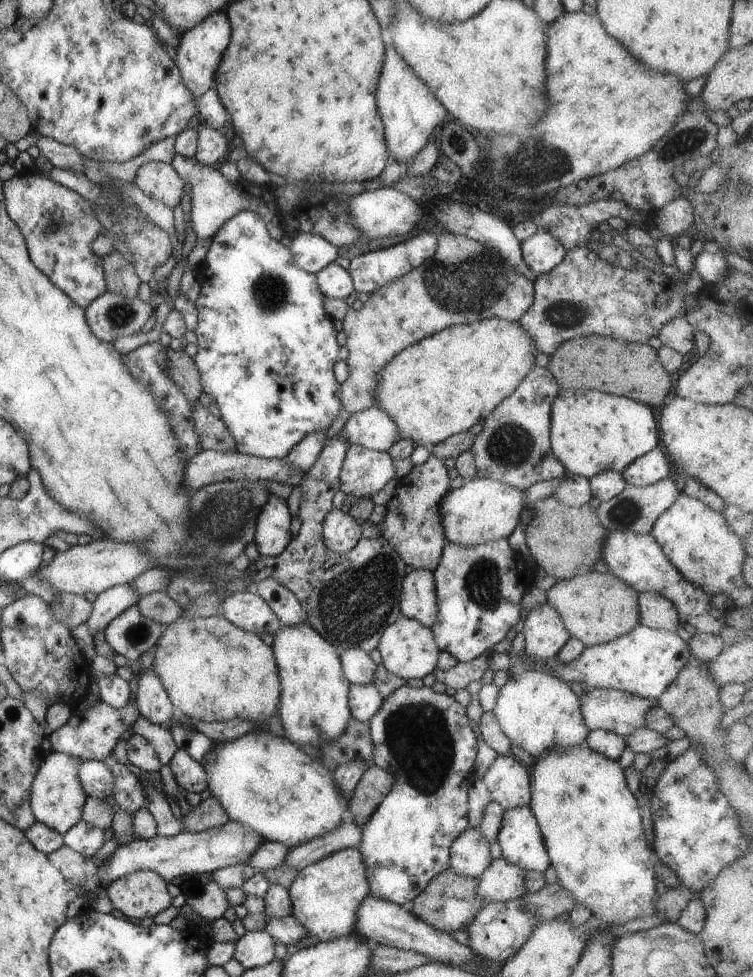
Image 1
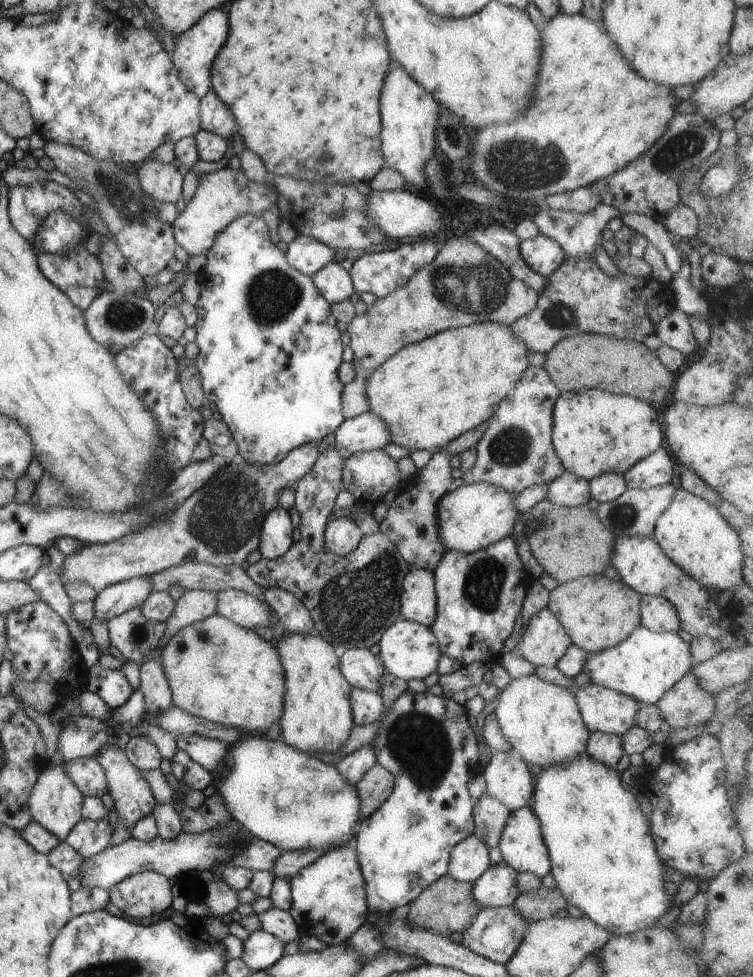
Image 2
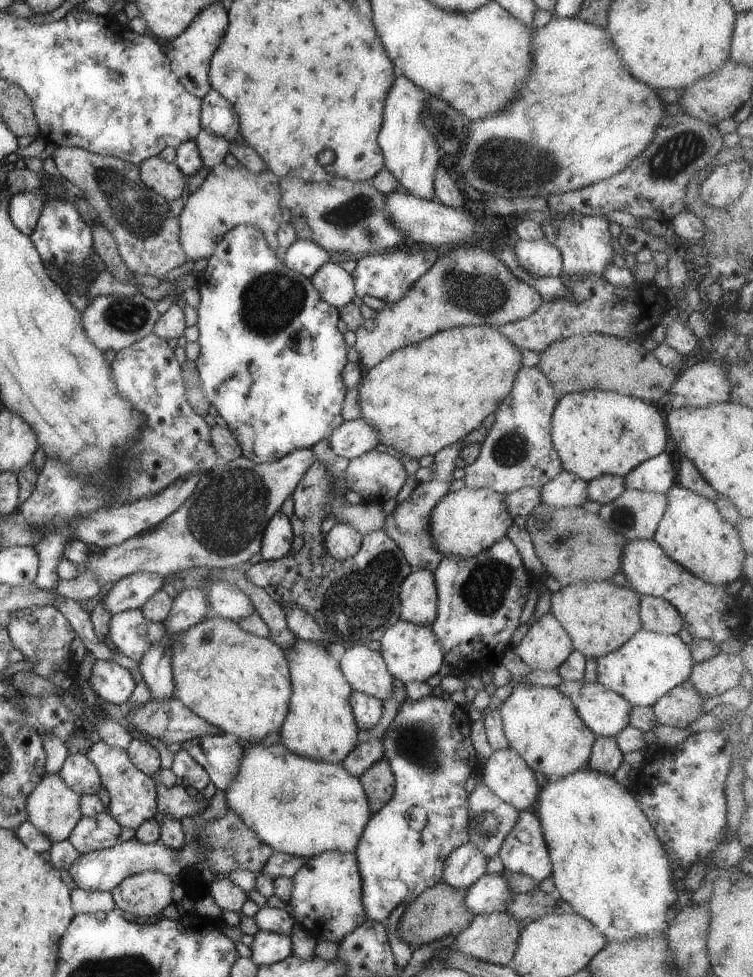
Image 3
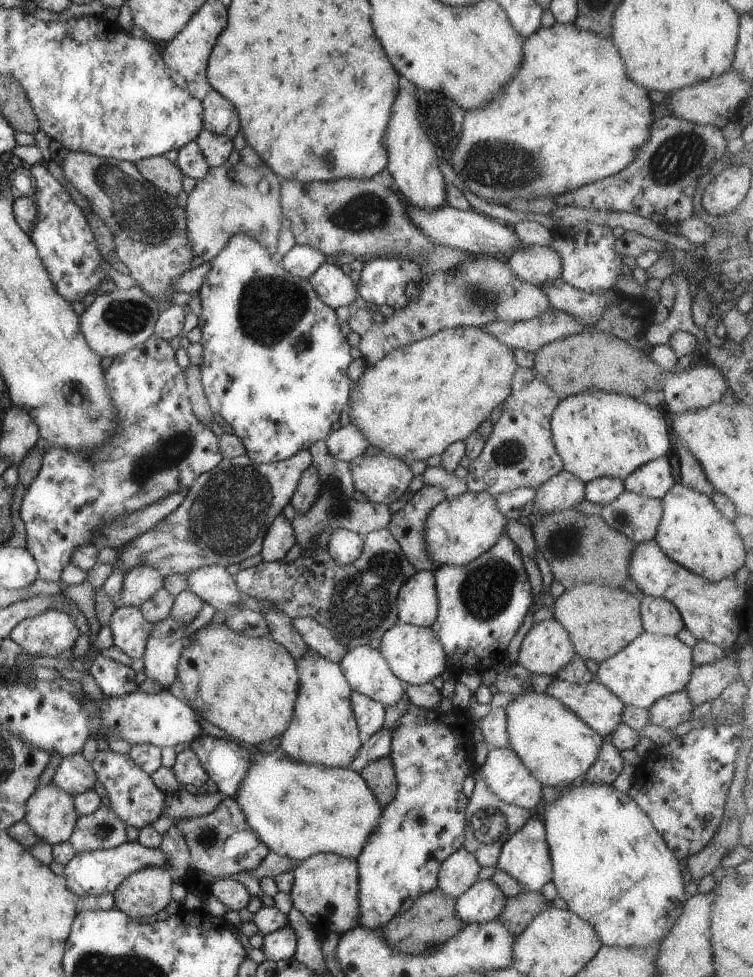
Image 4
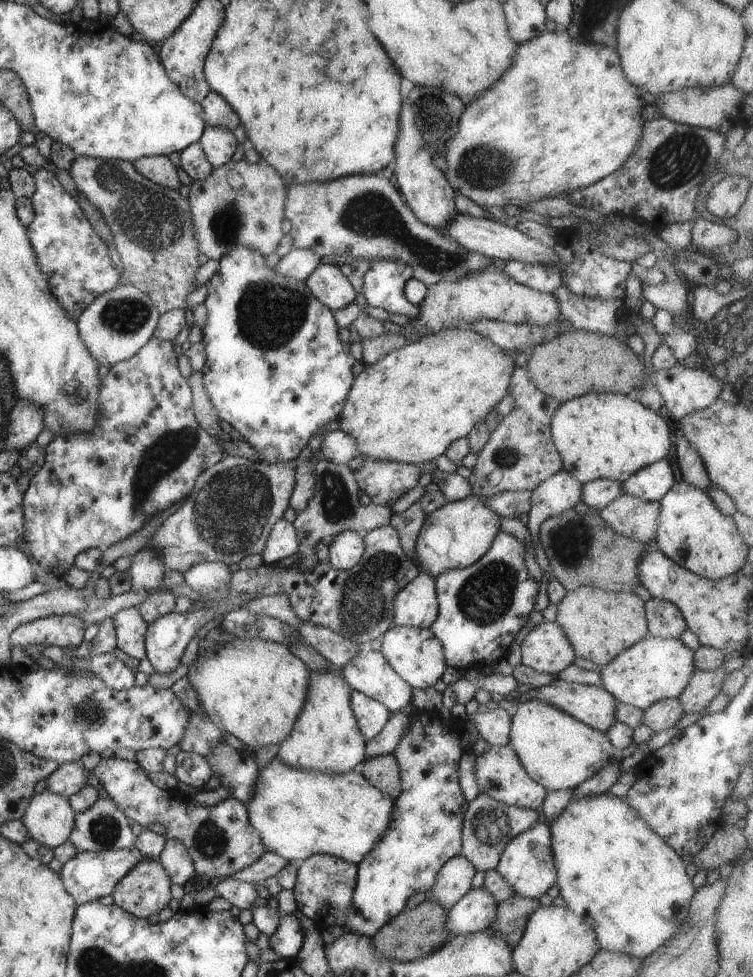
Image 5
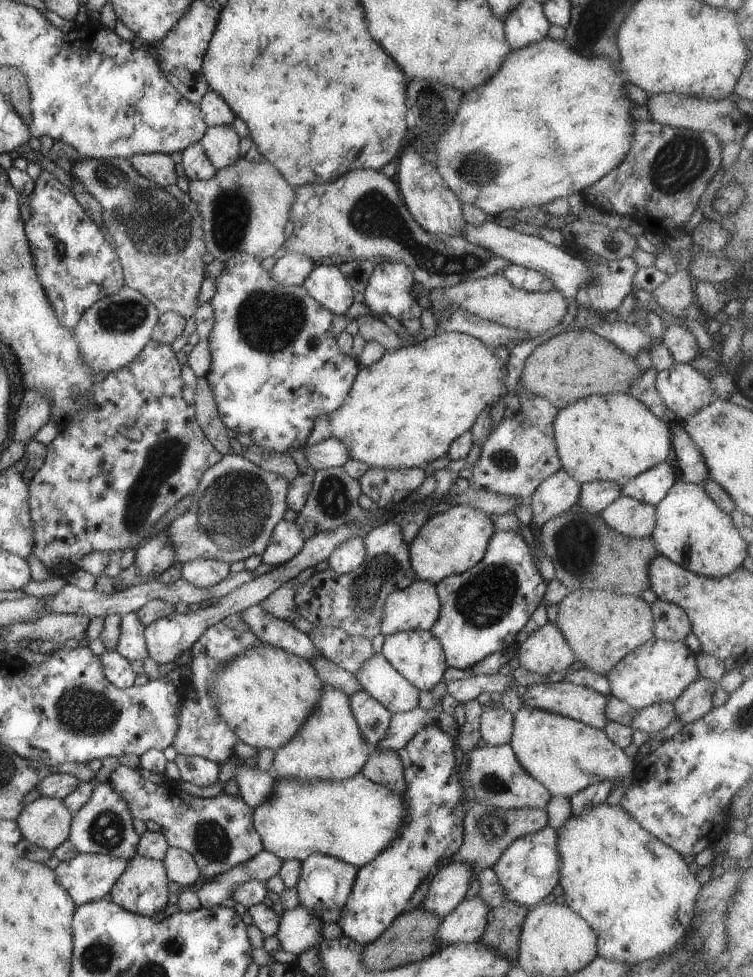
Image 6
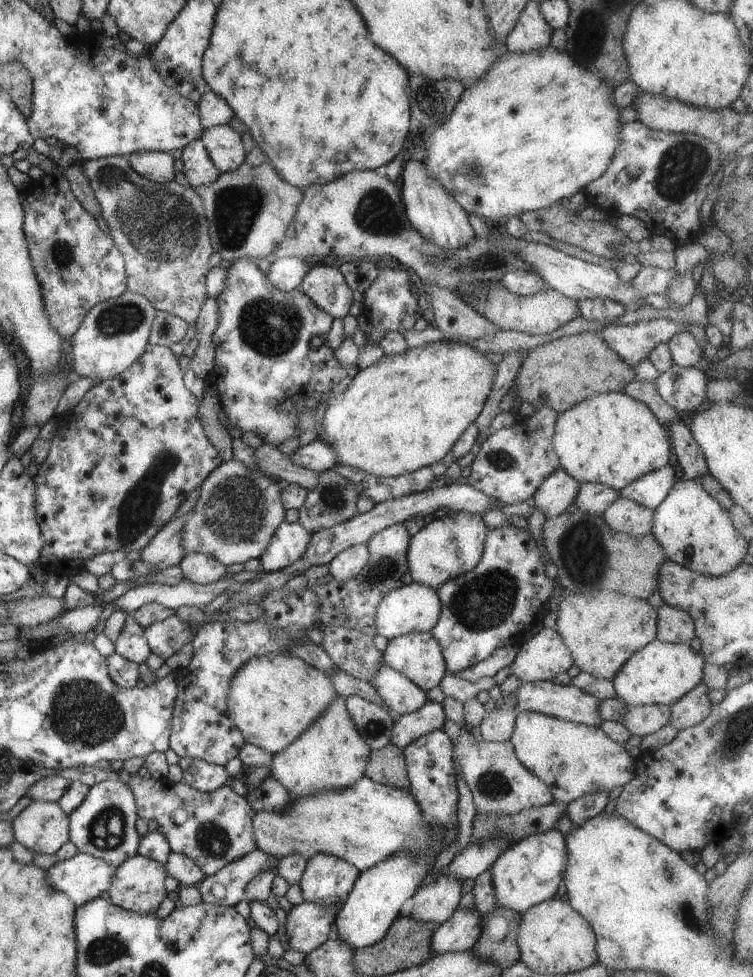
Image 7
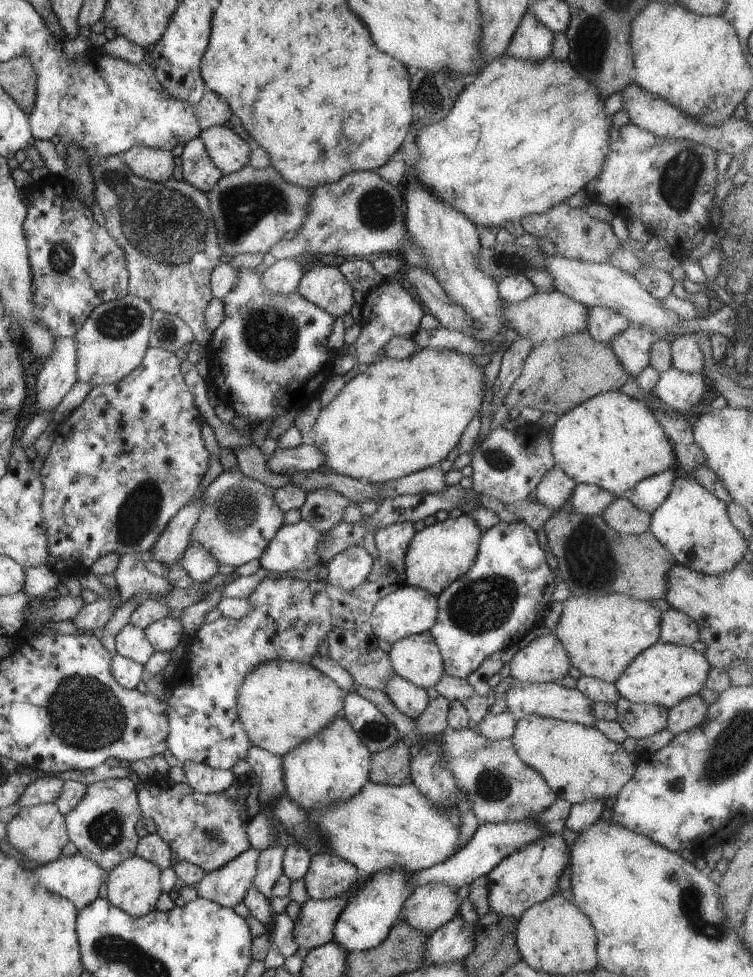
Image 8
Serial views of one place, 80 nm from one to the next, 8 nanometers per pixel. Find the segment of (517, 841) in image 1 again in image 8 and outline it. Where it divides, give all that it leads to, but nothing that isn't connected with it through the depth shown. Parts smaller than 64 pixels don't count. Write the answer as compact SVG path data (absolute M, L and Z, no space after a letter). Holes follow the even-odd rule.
M562 834L544 835L505 856L487 875L489 905L492 911L516 920L536 903L545 901L558 891L558 880L569 866L570 848Z

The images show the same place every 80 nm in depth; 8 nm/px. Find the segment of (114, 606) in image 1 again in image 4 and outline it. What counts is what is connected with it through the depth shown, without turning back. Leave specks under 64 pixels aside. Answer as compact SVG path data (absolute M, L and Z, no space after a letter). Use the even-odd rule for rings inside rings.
M142 565L128 571L122 582L122 589L114 599L116 607L139 607L154 596L157 590L164 588L164 577L159 570Z

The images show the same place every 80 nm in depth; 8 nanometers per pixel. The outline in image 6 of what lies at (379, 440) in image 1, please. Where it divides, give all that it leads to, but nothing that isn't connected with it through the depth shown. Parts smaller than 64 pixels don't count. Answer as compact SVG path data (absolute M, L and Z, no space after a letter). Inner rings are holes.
M334 435L314 446L305 447L303 454L315 470L342 467L343 464L352 459L348 447Z

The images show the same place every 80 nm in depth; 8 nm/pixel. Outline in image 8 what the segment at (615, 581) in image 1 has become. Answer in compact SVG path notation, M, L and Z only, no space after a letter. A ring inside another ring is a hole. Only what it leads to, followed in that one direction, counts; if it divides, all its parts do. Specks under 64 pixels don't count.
M624 593L570 594L564 601L554 634L568 653L571 666L578 668L582 675L613 683L640 652L659 640L661 616L660 609L651 602Z

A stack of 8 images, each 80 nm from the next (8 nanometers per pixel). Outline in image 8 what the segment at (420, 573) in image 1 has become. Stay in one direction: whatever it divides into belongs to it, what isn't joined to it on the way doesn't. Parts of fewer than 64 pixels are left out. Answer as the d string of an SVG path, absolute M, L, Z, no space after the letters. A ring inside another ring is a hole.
M405 585L394 590L376 604L371 619L372 635L376 636L379 641L388 642L390 645L396 644L398 640L408 638L408 636L429 632L436 624L437 617L436 596L432 596L430 592L422 588Z

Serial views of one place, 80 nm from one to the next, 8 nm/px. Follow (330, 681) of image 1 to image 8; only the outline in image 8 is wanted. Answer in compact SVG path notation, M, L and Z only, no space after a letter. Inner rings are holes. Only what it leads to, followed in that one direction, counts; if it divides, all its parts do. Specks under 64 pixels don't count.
M344 715L338 716L338 720L333 720L328 728L318 732L318 736L304 740L300 746L283 756L282 760L285 794L306 812L349 799L370 781L371 752Z

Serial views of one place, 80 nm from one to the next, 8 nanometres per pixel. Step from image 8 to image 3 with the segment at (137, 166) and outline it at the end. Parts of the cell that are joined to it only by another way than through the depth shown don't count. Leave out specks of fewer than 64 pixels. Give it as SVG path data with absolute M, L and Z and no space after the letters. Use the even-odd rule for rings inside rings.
M154 156L139 165L140 182L152 188L166 200L175 201L182 197L187 178L174 162L166 162Z

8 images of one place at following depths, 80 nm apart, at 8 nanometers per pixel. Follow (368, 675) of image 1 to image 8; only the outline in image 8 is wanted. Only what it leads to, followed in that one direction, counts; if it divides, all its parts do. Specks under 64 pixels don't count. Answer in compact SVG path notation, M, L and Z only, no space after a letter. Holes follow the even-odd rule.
M396 674L386 682L385 693L394 706L412 720L416 720L422 712L426 712L426 707L430 702L424 688L420 688Z

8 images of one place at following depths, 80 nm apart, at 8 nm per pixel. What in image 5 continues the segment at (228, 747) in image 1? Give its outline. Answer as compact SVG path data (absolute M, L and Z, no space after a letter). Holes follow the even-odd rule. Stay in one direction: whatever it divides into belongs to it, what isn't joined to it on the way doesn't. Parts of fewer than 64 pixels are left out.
M276 756L268 766L259 768L255 791L245 805L250 824L257 830L265 848L283 856L288 862L298 864L313 854L323 854L357 865L387 829L393 804L394 801L374 788L361 772L334 774L292 768Z

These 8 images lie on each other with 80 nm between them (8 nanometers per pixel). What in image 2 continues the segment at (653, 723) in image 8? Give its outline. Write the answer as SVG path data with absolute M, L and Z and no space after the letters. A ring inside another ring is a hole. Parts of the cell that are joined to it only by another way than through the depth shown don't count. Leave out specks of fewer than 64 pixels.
M691 671L674 684L656 706L666 728L696 728L715 719L715 696L700 688Z

